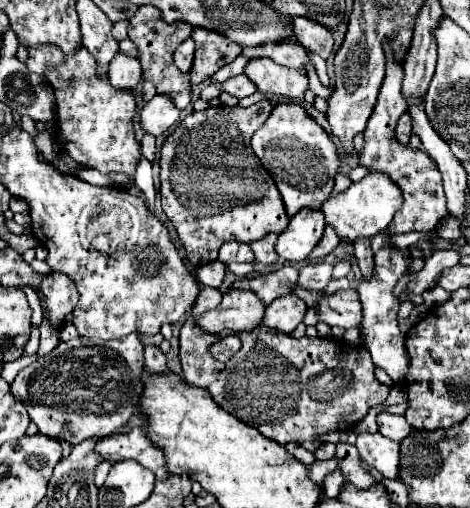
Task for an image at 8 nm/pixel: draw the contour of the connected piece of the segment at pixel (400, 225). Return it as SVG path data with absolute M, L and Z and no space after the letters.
M385 48L387 56L387 70L385 80L377 98L377 106L369 118L369 124L365 128L365 146L359 152L359 166L365 166L369 172L381 172L389 176L403 192L403 206L399 208L397 216L391 220L391 232L433 232L435 226L449 216L449 210L445 206L445 194L441 188L441 174L437 170L437 164L433 164L431 156L425 152L415 152L395 138L395 126L401 114L407 112L407 102L401 96L401 80L403 80L403 66L393 60L391 48Z

